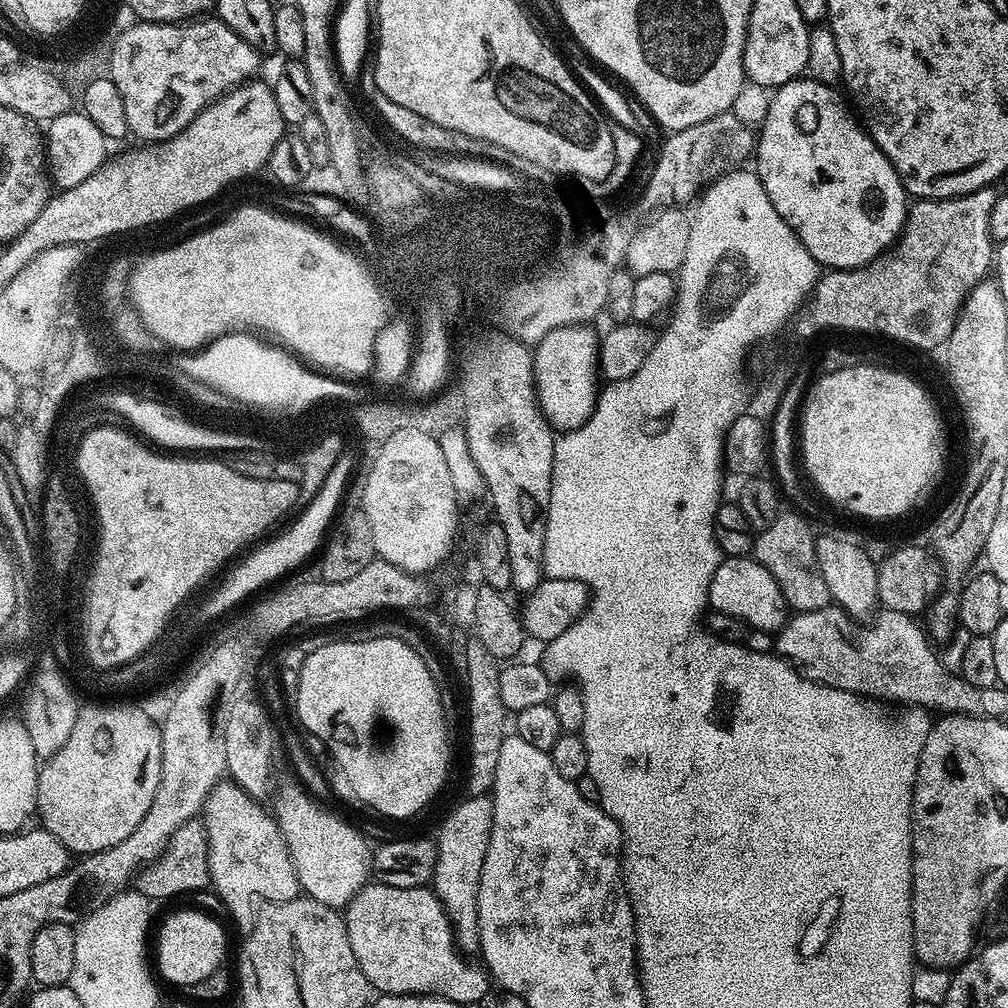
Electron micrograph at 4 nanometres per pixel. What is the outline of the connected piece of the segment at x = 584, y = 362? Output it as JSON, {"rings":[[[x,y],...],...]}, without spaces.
{"rings":[[[579,324],[550,328],[535,345],[532,373],[536,376],[536,400],[553,429],[580,428],[592,417],[598,395],[594,376],[598,372],[598,336],[590,328]]]}

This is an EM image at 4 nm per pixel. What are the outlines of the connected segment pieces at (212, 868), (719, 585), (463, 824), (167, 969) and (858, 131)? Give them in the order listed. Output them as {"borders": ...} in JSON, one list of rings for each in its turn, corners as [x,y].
{"borders":[[[[221,782],[208,796],[202,823],[208,835],[208,877],[222,903],[236,919],[241,933],[251,932],[254,923],[252,899],[257,896],[268,904],[290,902],[301,895],[298,874],[290,850],[276,825],[273,813],[250,798],[237,784]]],[[[751,555],[724,556],[718,570],[714,570],[714,578],[710,578],[708,587],[708,603],[711,611],[730,614],[738,618],[749,628],[766,630],[773,634],[780,631],[790,619],[790,609],[778,582],[774,582],[774,574],[766,570]]],[[[465,795],[461,804],[448,812],[440,824],[440,833],[434,836],[436,865],[430,887],[443,904],[452,923],[457,947],[472,954],[479,949],[478,886],[482,882],[482,866],[486,862],[486,850],[490,846],[490,834],[494,826],[494,806],[491,795]]],[[[188,908],[185,912],[172,912],[164,920],[160,928],[160,941],[156,944],[154,960],[160,963],[160,972],[172,984],[197,984],[202,978],[210,978],[210,974],[221,971],[224,951],[228,948],[228,940],[224,937],[224,928],[212,916],[204,912],[195,912]]],[[[797,78],[786,82],[782,87],[771,93],[772,101],[768,104],[768,113],[764,116],[764,125],[758,128],[758,139],[754,149],[754,171],[760,177],[762,186],[766,190],[766,198],[778,210],[782,222],[796,231],[797,238],[806,246],[806,250],[816,259],[816,263],[828,270],[851,270],[853,268],[866,268],[873,260],[884,255],[899,241],[900,233],[904,230],[904,221],[908,218],[910,197],[904,191],[904,183],[898,178],[890,158],[882,154],[882,150],[872,141],[863,123],[854,115],[853,109],[846,103],[845,97],[836,93],[837,89],[830,84],[823,84],[811,78]]]]}

